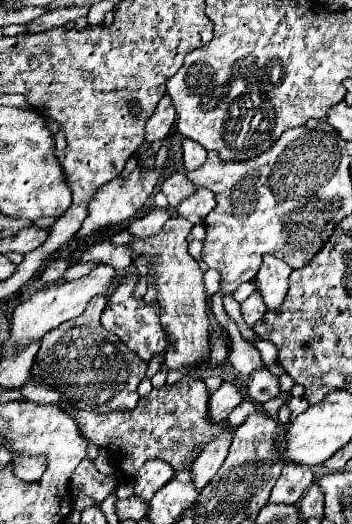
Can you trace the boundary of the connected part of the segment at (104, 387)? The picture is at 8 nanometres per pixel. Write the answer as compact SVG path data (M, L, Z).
M94 296L84 314L54 328L44 336L44 356L38 356L32 366L32 376L38 376L50 386L70 386L70 392L62 396L70 400L78 410L110 412L132 410L138 404L138 384L146 374L146 362L142 362L124 342L112 332L102 328L100 314L106 306L106 296Z

